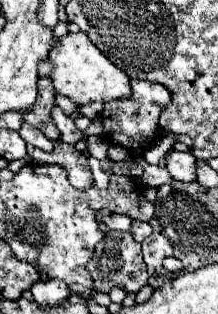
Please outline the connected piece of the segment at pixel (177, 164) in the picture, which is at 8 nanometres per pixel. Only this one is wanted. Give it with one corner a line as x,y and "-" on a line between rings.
172,152
166,158
166,168
174,180
194,182
196,180
196,158
190,152

